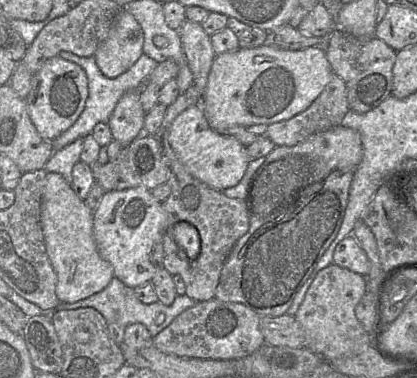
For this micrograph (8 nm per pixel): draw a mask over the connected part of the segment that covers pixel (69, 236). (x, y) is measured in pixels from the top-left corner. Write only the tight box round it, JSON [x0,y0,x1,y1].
[41,172,114,303]

